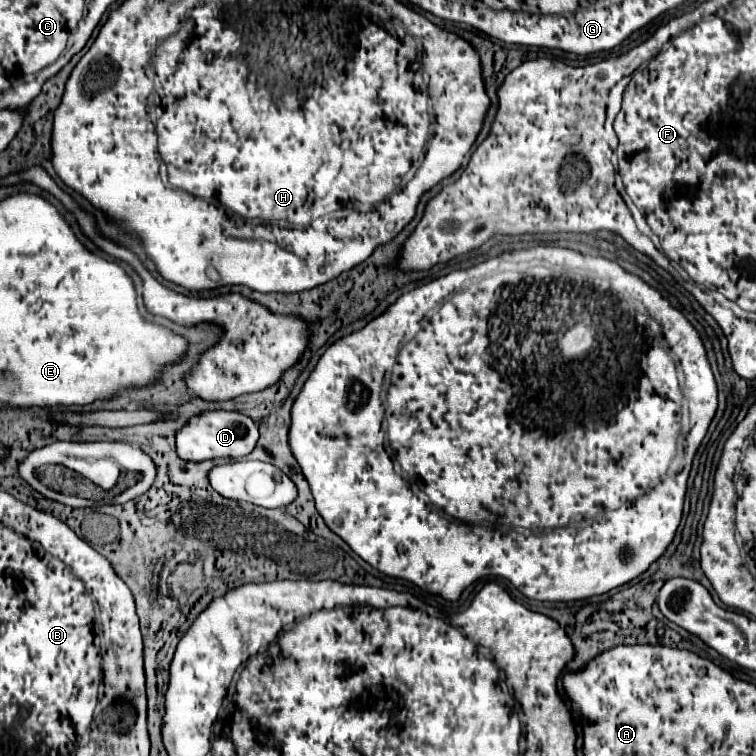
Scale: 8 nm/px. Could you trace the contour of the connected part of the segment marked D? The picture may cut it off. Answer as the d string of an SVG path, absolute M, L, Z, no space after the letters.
M213 410L191 418L191 422L177 432L177 454L187 462L203 462L217 458L239 460L253 452L257 440L259 440L259 430L251 418L247 418L241 412Z

